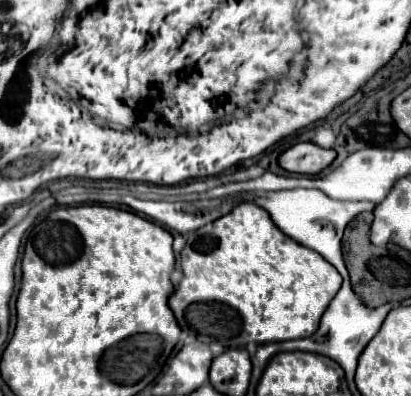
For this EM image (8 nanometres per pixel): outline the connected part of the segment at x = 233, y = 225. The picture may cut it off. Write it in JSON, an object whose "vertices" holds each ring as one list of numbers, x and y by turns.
{"vertices":[[248,201,236,205,226,217,194,231,180,253,180,263,184,277,168,301,178,325,200,339,216,339,226,347,246,347,250,341,262,345,310,337,342,285,334,265,316,251,286,237,262,207]]}

